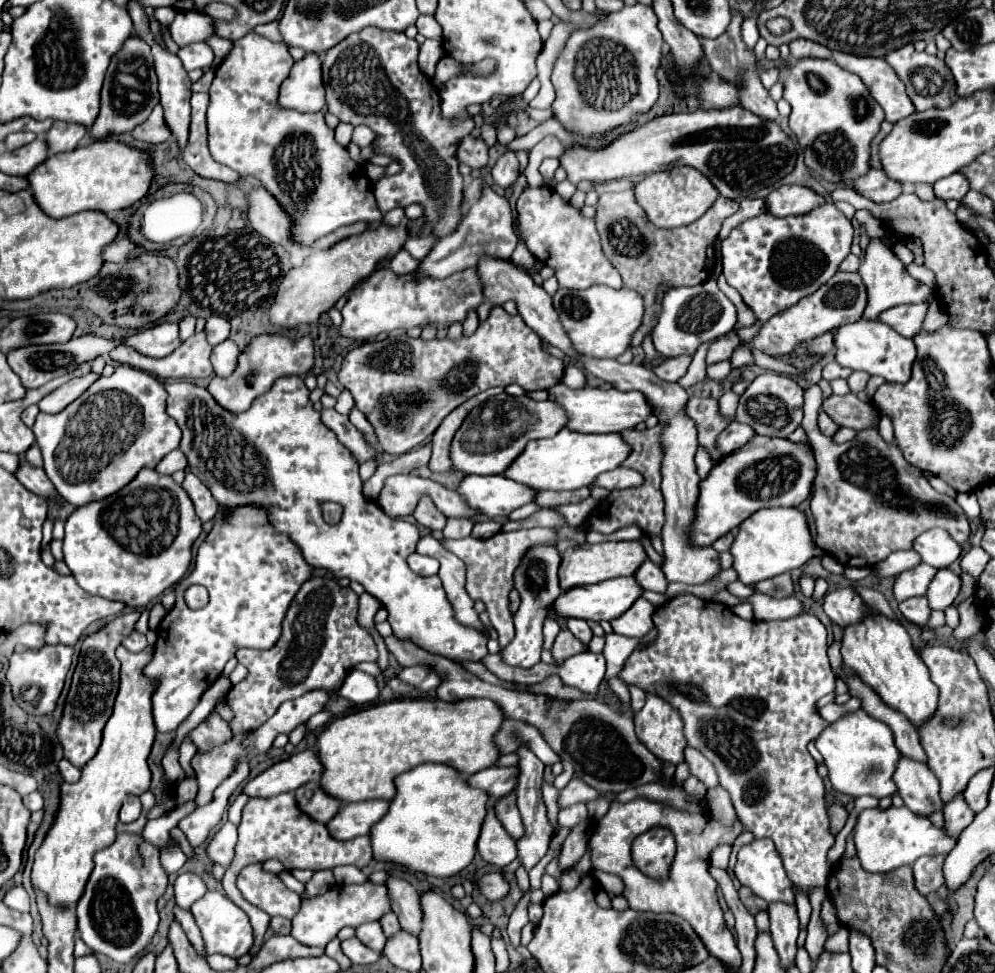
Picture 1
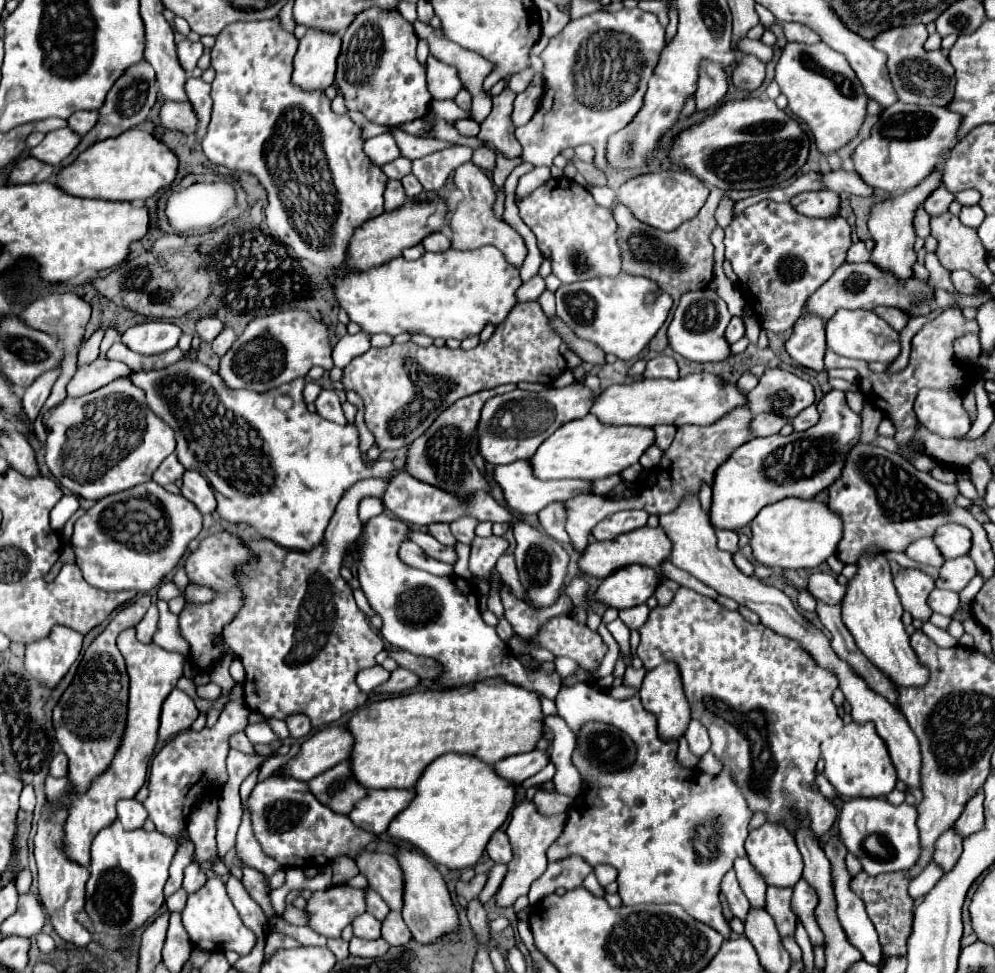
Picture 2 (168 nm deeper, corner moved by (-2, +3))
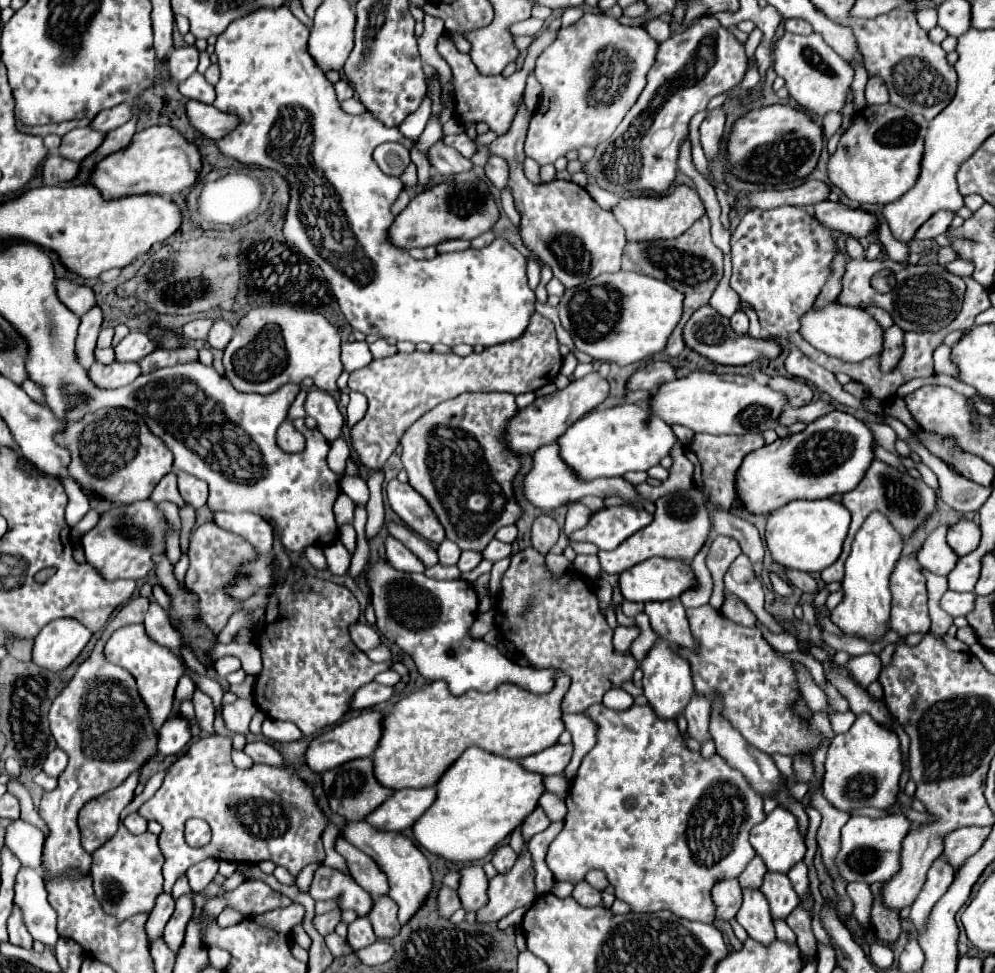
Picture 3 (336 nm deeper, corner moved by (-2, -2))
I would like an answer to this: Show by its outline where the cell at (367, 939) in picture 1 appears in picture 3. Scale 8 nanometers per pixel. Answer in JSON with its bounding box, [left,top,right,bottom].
[347,918,377,950]

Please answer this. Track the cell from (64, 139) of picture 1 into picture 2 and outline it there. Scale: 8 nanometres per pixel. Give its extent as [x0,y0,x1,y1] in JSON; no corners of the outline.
[69,111,99,135]

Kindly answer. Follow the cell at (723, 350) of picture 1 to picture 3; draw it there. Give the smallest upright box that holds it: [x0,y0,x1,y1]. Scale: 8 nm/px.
[731,312,749,334]

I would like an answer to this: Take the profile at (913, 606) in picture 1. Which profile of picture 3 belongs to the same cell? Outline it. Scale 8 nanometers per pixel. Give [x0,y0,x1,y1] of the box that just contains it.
[941,590,975,618]

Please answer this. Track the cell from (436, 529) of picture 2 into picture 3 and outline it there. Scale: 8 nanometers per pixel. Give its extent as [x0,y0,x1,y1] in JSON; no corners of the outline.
[437,538,461,564]

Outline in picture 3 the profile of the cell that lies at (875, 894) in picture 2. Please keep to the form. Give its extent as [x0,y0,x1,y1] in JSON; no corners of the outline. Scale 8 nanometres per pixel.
[871,884,901,944]

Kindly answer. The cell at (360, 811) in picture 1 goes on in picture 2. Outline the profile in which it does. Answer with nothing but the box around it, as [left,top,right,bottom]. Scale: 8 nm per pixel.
[349,789,415,835]

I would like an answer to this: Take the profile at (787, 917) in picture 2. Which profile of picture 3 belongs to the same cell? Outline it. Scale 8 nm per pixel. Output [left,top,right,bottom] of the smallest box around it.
[761,872,799,920]

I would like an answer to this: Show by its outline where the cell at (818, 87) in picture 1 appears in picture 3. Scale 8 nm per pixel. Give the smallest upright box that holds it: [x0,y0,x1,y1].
[773,34,853,116]

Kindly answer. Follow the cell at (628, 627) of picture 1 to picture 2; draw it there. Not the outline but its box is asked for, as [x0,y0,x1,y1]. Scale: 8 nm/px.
[619,603,649,629]

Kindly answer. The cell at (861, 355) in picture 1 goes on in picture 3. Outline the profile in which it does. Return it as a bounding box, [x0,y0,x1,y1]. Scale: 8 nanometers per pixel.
[799,302,883,362]

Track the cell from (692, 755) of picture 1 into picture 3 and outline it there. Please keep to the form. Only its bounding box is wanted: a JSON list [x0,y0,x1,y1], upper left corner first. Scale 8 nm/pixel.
[685,694,711,742]

